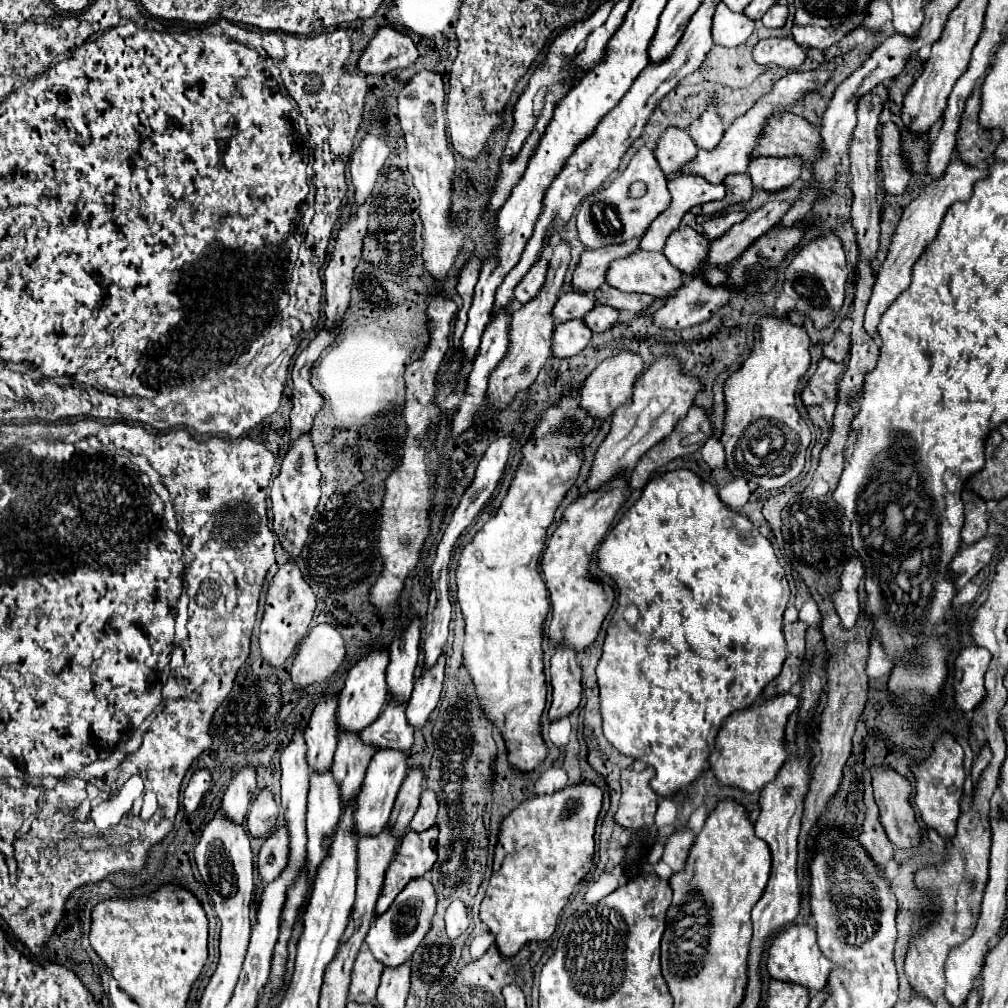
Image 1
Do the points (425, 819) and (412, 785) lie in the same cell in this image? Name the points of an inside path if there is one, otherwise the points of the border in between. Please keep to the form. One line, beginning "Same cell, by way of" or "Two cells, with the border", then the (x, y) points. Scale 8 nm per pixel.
Two cells, with the border (408, 830), (408, 825), (410, 824), (412, 817), (416, 814), (416, 811), (418, 810), (420, 797), (422, 796), (424, 787)

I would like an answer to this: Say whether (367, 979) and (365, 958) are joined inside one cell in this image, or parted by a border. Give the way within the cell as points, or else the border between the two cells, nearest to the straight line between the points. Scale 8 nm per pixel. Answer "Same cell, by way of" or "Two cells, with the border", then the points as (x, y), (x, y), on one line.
Same cell, by way of (375, 969)

